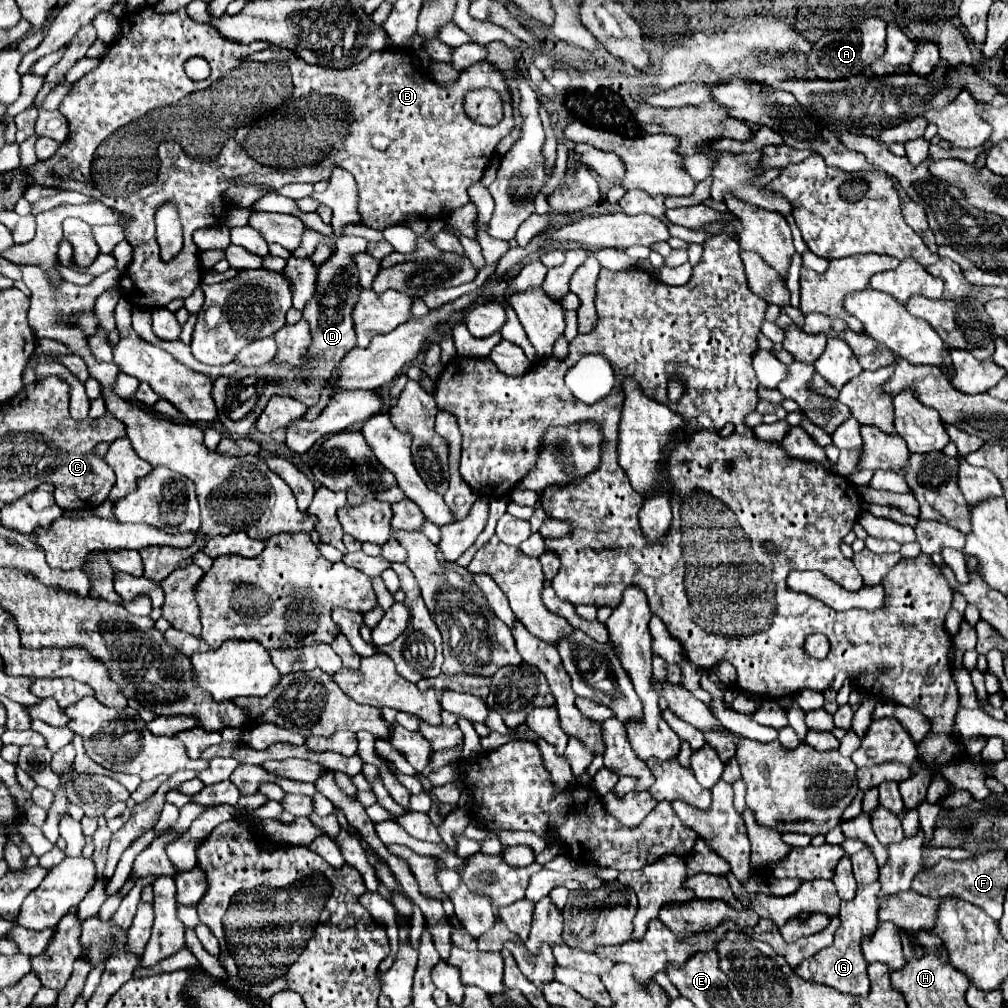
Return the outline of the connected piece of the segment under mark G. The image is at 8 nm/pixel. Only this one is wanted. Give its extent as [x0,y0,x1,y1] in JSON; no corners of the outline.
[796,882,880,998]

